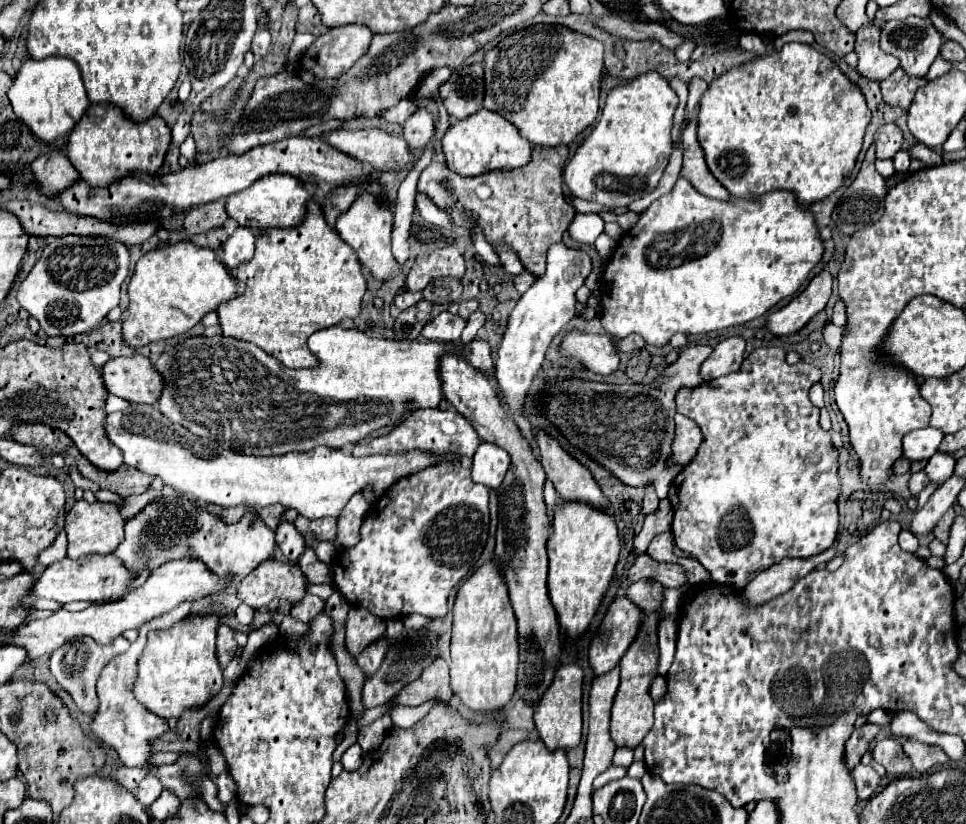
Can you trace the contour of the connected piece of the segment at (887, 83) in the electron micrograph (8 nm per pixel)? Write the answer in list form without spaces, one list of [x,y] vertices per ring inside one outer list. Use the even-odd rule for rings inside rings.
[[[895,69],[895,73],[891,73],[891,77],[881,83],[883,101],[891,107],[907,109],[915,91],[923,85],[927,85],[925,77],[911,77],[903,69]]]

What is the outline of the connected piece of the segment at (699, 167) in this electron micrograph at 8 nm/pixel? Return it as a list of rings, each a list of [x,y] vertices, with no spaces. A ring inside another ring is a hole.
[[[691,117],[683,137],[681,137],[681,147],[683,147],[683,167],[681,167],[681,175],[703,195],[711,197],[711,199],[721,199],[721,201],[729,201],[731,195],[727,193],[727,189],[723,189],[723,185],[719,185],[719,181],[715,181],[715,177],[711,175],[711,171],[705,165],[705,157],[701,151],[701,145],[697,141],[697,119]]]

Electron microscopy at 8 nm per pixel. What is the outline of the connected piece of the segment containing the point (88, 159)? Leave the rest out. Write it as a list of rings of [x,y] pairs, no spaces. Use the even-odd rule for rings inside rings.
[[[91,103],[87,113],[79,119],[69,135],[67,157],[83,181],[93,187],[107,187],[113,181],[125,177],[129,171],[145,171],[155,175],[163,165],[169,143],[171,129],[161,117],[153,115],[143,123],[135,123],[111,103]]]

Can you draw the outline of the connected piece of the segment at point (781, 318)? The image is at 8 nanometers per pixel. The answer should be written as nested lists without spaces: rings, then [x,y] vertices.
[[[829,271],[817,273],[811,283],[801,291],[795,299],[791,299],[785,307],[771,313],[767,321],[767,329],[775,335],[789,335],[805,327],[805,323],[825,309],[831,297],[833,275]]]

